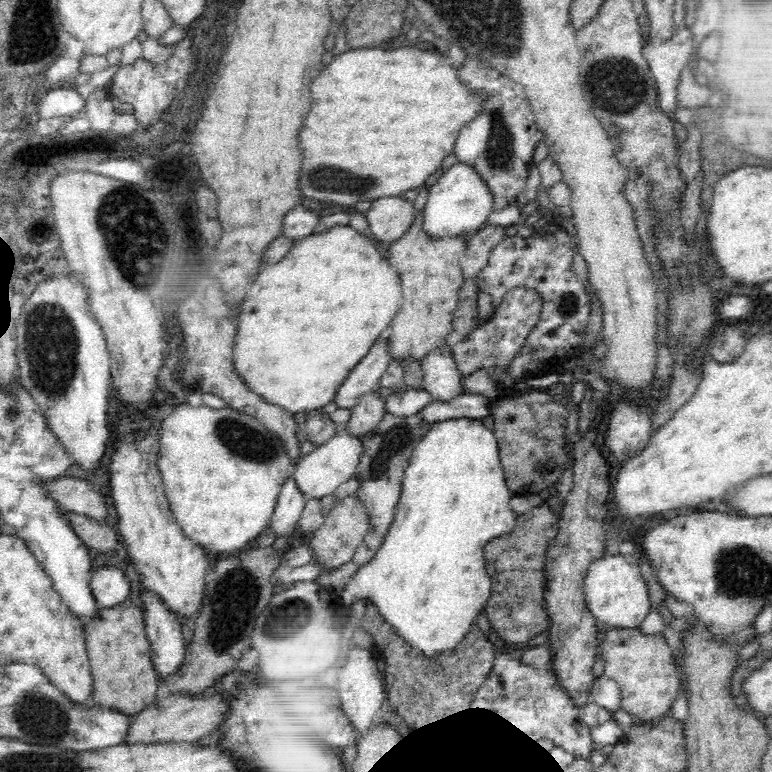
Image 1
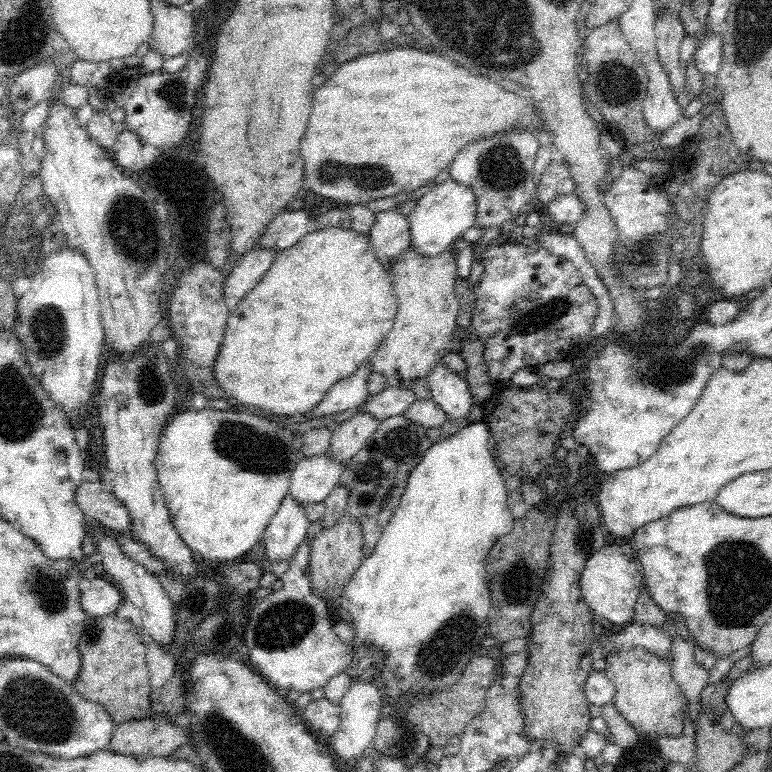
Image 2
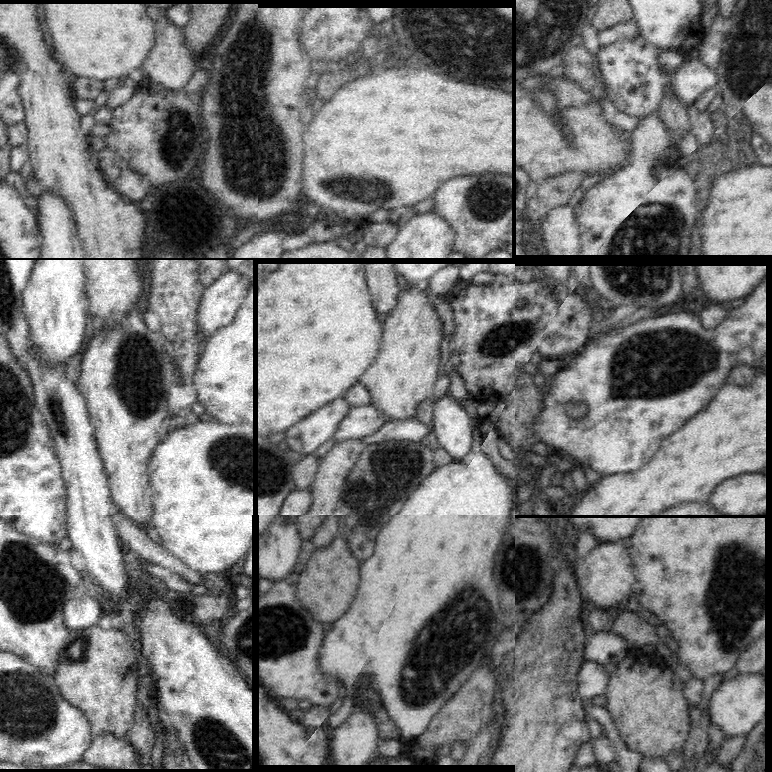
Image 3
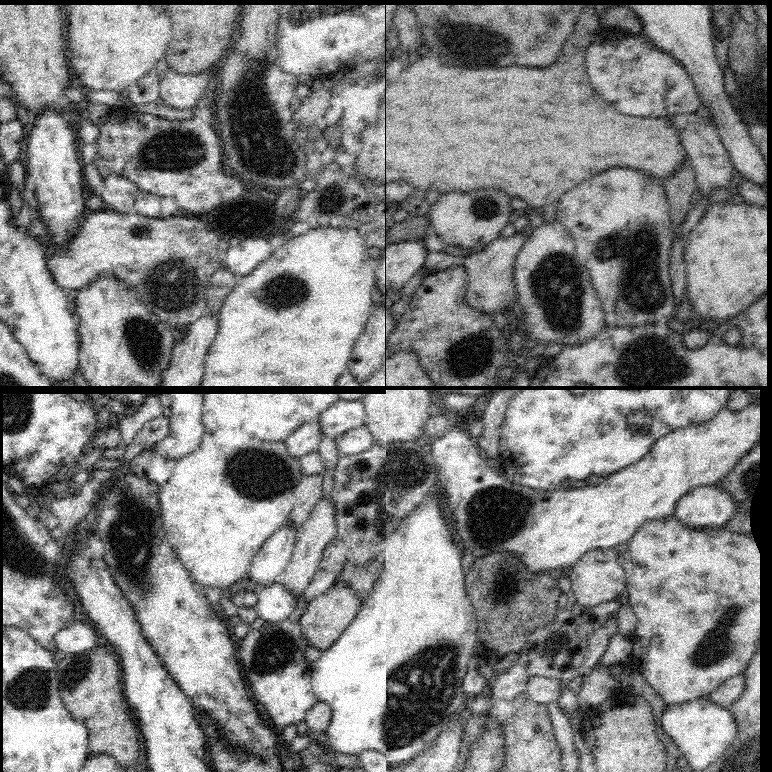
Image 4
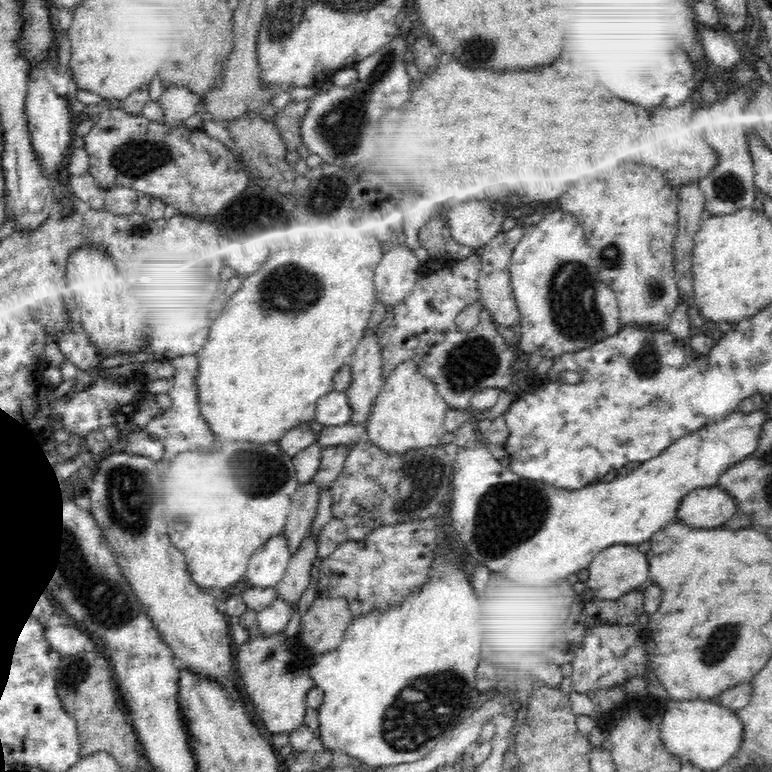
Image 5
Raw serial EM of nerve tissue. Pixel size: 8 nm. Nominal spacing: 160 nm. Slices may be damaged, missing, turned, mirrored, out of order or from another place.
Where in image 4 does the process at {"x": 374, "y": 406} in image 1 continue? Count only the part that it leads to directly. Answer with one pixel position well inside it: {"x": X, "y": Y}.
{"x": 321, "y": 527}

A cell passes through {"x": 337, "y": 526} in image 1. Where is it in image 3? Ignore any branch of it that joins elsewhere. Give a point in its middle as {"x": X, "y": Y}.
{"x": 327, "y": 587}

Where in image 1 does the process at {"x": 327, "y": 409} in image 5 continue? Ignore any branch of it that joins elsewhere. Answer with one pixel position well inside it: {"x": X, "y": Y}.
{"x": 407, "y": 401}

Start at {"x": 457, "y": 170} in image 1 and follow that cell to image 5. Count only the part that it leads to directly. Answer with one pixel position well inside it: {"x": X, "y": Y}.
{"x": 396, "y": 275}

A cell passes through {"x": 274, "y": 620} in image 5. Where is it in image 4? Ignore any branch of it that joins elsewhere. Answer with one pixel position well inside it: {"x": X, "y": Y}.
{"x": 274, "y": 602}

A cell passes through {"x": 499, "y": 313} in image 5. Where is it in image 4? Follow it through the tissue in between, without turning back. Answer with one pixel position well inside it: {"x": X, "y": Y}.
{"x": 491, "y": 286}

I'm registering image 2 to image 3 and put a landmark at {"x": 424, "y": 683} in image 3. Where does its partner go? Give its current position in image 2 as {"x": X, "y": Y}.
{"x": 417, "y": 698}

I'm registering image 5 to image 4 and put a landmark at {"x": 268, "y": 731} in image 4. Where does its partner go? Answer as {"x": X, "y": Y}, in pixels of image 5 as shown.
{"x": 270, "y": 723}

